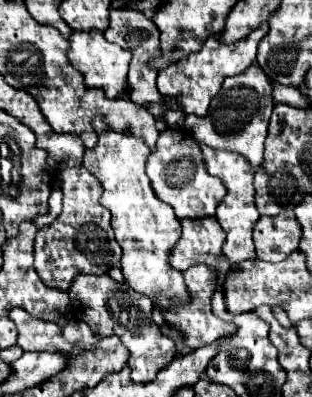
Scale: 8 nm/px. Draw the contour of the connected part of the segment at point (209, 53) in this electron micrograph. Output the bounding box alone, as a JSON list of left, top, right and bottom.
[158,22,268,116]

